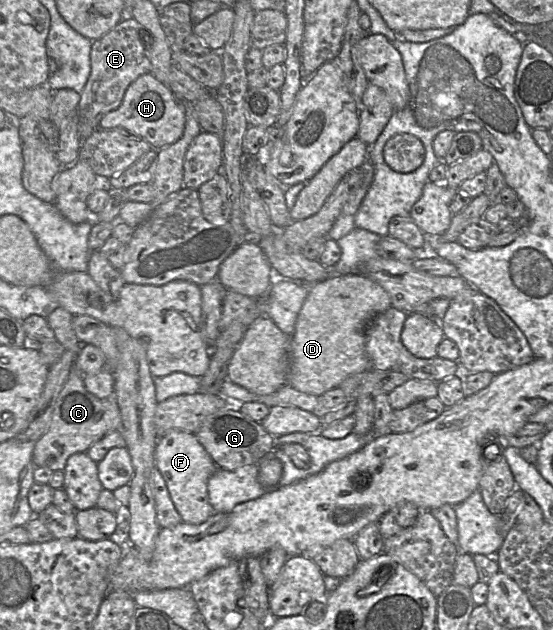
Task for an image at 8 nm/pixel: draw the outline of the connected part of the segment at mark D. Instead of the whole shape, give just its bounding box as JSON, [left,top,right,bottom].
[287,273,390,396]

